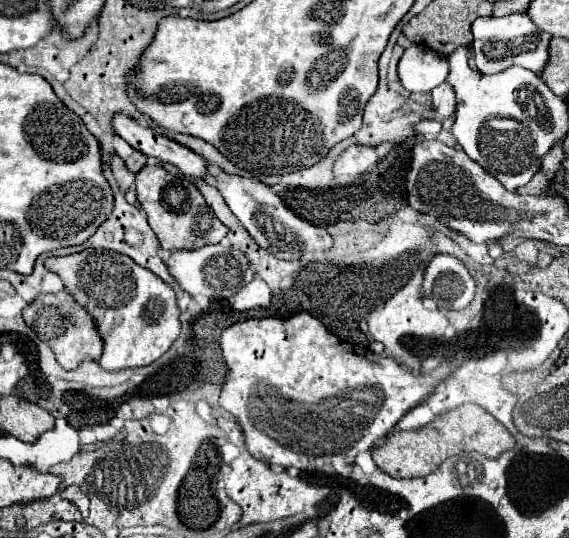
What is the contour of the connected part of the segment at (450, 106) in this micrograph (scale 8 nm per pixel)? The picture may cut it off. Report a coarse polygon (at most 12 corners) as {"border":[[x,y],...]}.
{"border":[[446,83],[432,91],[436,117],[450,117],[456,107],[452,87]]}

